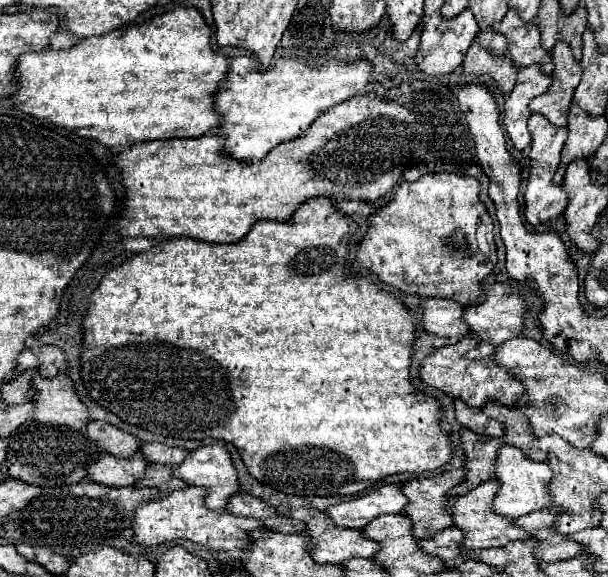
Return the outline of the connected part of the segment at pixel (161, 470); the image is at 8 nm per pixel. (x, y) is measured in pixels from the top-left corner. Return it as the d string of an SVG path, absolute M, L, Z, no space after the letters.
M152 465L152 467L148 467L144 477L140 477L140 483L136 483L136 487L156 487L162 493L170 493L170 491L182 487L182 485L188 485L188 483L174 477L172 467L168 467L168 465Z

